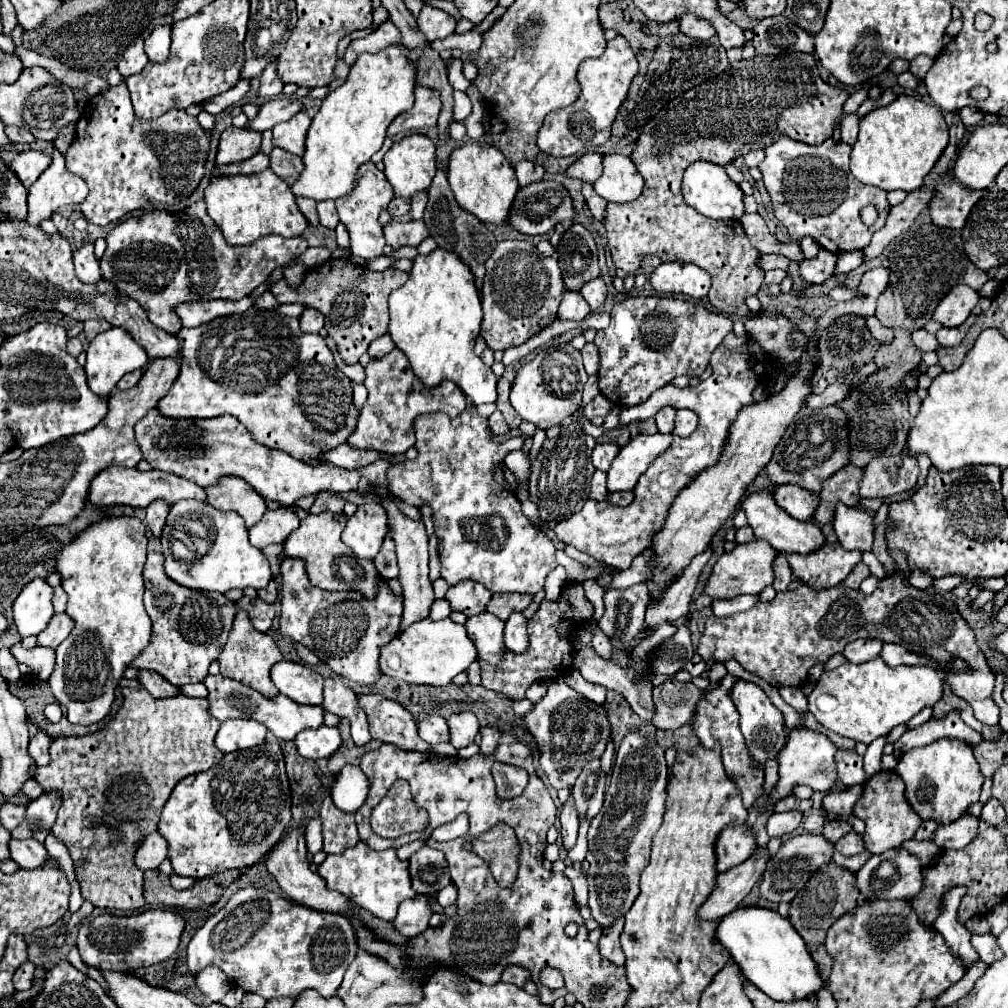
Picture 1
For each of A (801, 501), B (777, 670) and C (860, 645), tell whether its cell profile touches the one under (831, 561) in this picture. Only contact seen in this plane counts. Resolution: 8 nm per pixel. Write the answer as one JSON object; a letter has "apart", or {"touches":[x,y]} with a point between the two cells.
{"A":"apart","B":{"touches":[823,588]},"C":"apart"}

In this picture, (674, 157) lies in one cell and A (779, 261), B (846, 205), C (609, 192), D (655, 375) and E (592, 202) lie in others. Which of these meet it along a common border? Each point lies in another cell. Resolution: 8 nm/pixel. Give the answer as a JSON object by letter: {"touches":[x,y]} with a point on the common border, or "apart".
{"A":{"touches":[760,266]},"B":{"touches":[798,140]},"C":{"touches":[642,187]},"D":{"touches":[727,315]},"E":{"touches":[605,212]}}

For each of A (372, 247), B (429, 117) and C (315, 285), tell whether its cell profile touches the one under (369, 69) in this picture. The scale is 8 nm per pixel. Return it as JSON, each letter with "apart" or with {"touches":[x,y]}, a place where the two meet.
{"A":{"touches":[355,182]},"B":{"touches":[404,111]},"C":"apart"}

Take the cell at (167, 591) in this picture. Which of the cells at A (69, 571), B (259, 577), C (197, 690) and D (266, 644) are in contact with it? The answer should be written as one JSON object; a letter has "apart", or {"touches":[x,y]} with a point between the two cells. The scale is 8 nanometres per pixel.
{"A":{"touches":[145,611]},"B":{"touches":[182,584]},"C":{"touches":[191,682]},"D":{"touches":[228,634]}}

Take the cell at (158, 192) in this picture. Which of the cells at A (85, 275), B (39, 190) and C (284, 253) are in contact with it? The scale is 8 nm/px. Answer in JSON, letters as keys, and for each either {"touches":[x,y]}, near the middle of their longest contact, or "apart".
{"A":"apart","B":{"touches":[78,176]},"C":{"touches":[160,209]}}

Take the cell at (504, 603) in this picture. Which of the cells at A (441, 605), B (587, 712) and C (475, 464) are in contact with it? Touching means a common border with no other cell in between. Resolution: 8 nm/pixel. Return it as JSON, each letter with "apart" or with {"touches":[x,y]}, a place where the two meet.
{"A":"apart","B":"apart","C":{"touches":[514,592]}}

